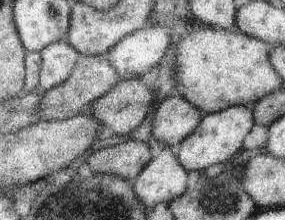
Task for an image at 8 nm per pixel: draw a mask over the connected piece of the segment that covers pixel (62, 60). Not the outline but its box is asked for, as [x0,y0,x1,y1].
[40,39,81,93]

